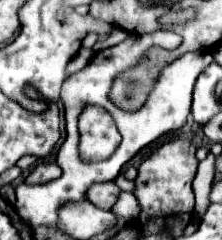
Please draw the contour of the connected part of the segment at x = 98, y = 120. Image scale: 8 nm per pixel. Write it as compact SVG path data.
M86 107L79 117L80 155L84 161L102 161L114 153L120 133L106 109Z

